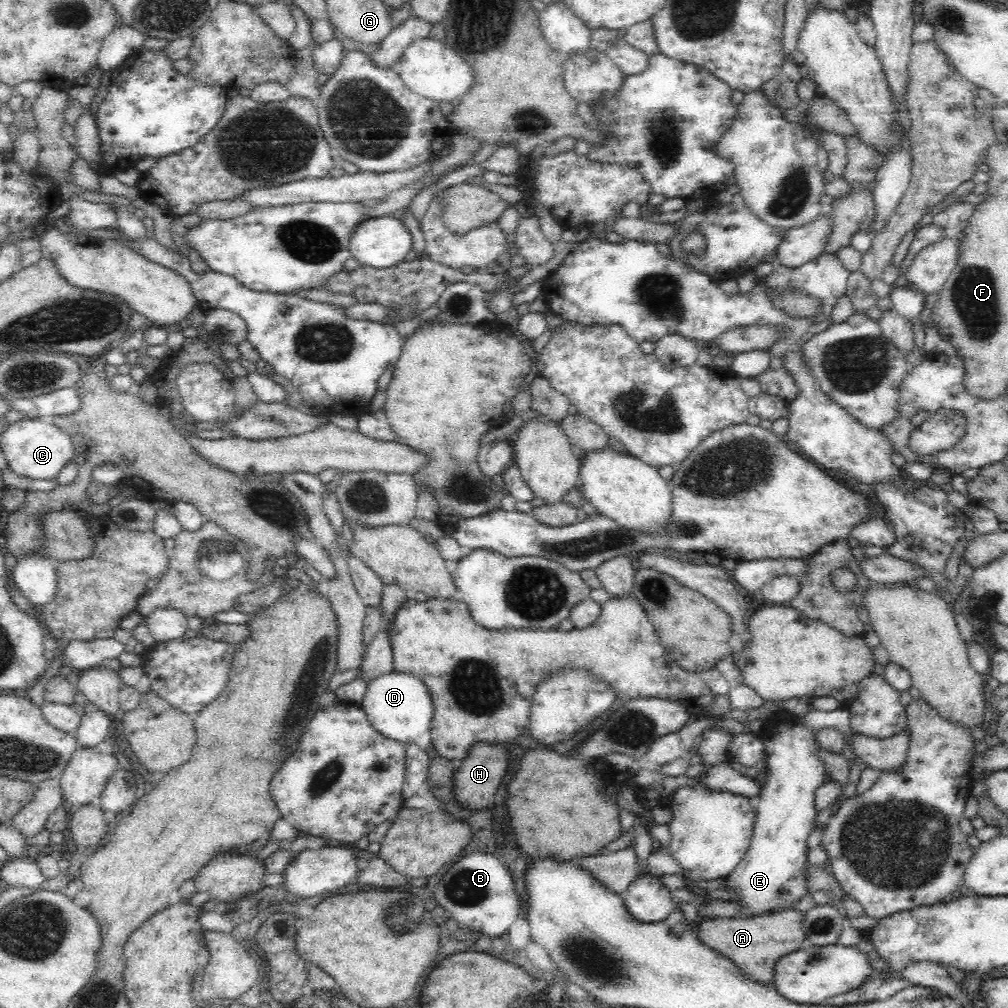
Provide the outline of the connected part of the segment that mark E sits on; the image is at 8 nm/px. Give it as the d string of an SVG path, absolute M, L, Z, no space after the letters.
M779 708L768 719L764 719L755 733L764 743L766 769L763 782L760 782L759 803L754 808L753 838L746 856L732 874L724 878L724 888L734 888L738 902L742 904L742 912L746 914L775 913L795 909L806 889L805 866L807 862L806 842L810 832L815 828L818 810L814 807L815 790L830 780L827 776L826 764L817 755L819 747L815 731L803 725L803 716L792 714L789 710Z

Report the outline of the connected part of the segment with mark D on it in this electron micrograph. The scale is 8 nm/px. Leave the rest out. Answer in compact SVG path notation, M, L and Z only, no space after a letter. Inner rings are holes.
M394 671L376 677L367 684L360 706L370 725L383 737L407 745L415 743L422 750L426 750L431 742L430 726L432 722L432 699L426 685L410 673L396 673Z

